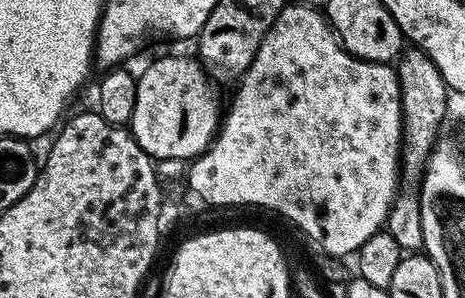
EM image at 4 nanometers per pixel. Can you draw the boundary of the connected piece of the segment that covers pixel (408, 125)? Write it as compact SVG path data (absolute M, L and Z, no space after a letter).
M408 48L400 56L395 70L397 79L400 81L401 97L401 170L398 195L393 200L385 229L395 238L395 241L399 242L404 252L415 253L423 249L421 181L425 176L425 167L429 163L430 153L440 136L439 129L447 117L449 89L434 62L417 48Z

